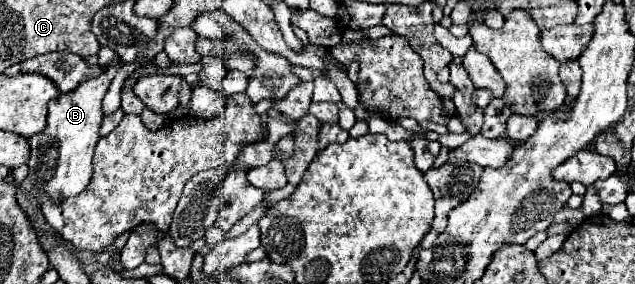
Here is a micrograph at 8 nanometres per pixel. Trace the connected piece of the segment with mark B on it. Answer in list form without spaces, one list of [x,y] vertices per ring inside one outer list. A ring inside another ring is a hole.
[[[118,61],[108,65],[100,77],[84,81],[72,93],[62,93],[58,101],[50,101],[46,129],[28,139],[32,149],[32,155],[28,161],[28,177],[20,183],[24,197],[36,209],[40,209],[40,201],[38,201],[40,195],[48,195],[50,201],[58,205],[88,187],[92,179],[92,153],[94,153],[96,141],[100,139],[98,127],[104,117],[100,105],[116,71],[118,71]]]

